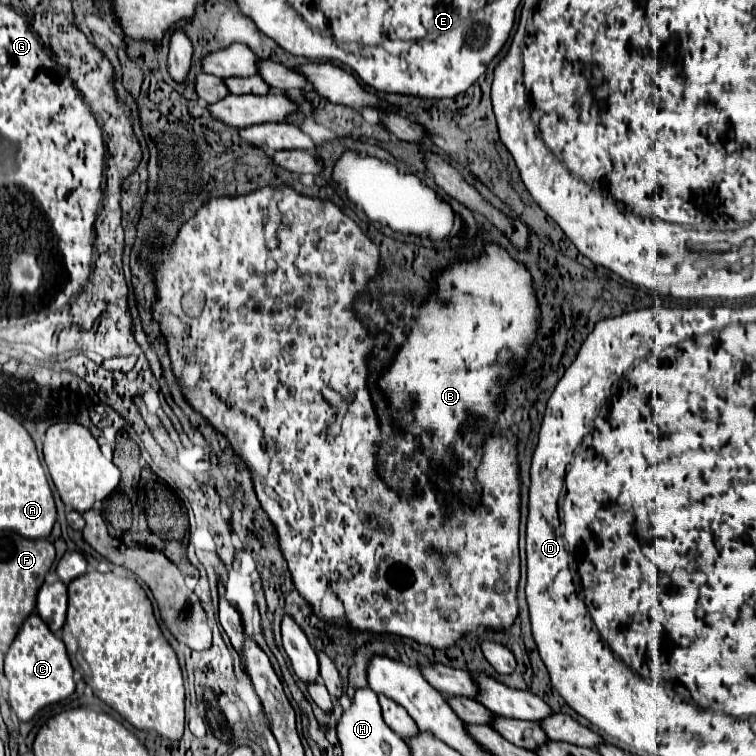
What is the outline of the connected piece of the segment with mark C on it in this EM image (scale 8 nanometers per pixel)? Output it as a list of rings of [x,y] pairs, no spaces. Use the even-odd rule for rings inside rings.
[[[37,613],[27,617],[15,641],[11,643],[5,655],[5,677],[9,681],[11,707],[21,721],[31,721],[39,709],[59,703],[75,691],[73,667],[67,655],[67,647],[55,633],[49,631]]]

